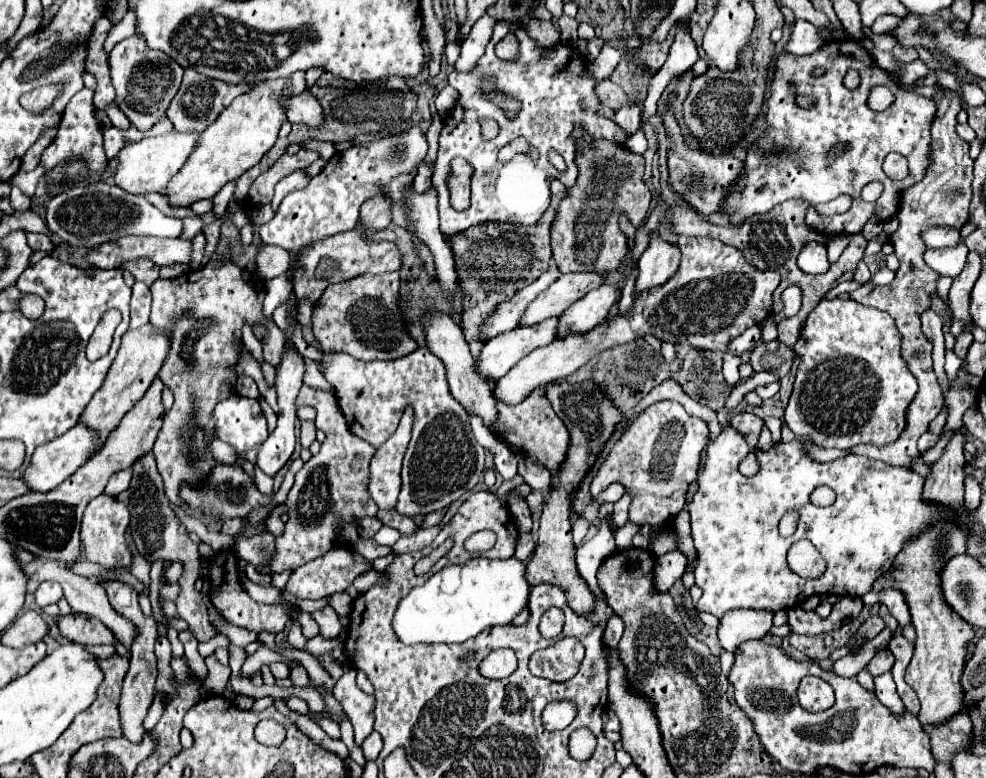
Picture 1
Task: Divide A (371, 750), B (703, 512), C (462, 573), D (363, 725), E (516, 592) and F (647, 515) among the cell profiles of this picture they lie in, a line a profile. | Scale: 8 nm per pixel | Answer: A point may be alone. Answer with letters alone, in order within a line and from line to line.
A
B
C E
D
F

